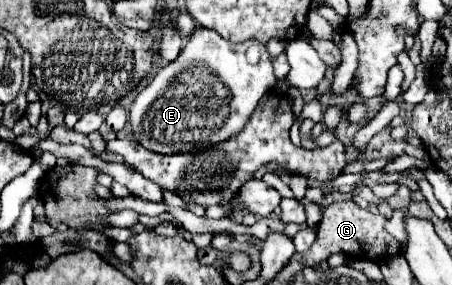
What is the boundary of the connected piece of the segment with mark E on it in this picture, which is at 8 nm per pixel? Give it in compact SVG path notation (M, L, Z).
M198 27L190 37L190 41L186 43L186 47L182 49L180 57L170 65L162 67L152 79L152 83L142 93L138 93L130 109L134 137L138 139L138 143L160 155L194 153L196 149L214 147L222 141L236 137L244 129L258 101L274 85L276 85L276 77L272 73L268 49L264 45L254 41L232 43L220 37L216 31Z

